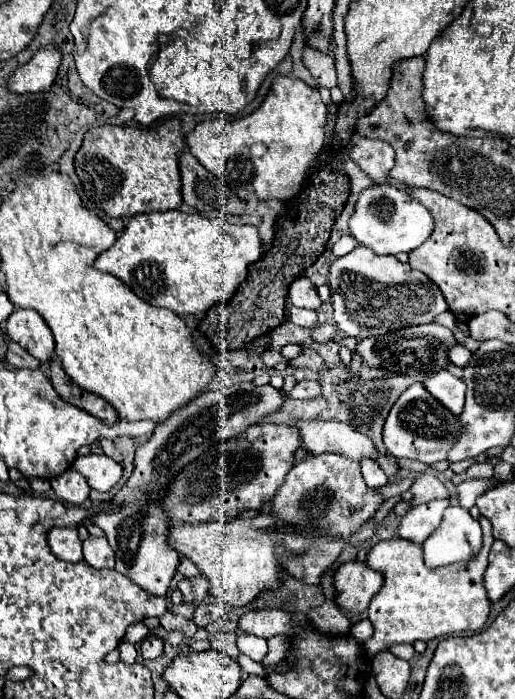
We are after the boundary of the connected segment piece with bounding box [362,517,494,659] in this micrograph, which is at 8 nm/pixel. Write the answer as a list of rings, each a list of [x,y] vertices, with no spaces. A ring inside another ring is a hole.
[[[480,517],[480,525],[484,533],[484,545],[478,553],[478,559],[472,559],[470,563],[454,563],[428,569],[422,561],[422,547],[402,537],[380,541],[370,547],[366,565],[382,573],[384,585],[372,597],[372,603],[368,607],[368,619],[372,621],[376,633],[372,639],[362,643],[364,655],[372,659],[378,651],[388,649],[396,643],[414,643],[418,639],[430,641],[452,633],[480,631],[484,627],[490,613],[490,601],[482,585],[482,575],[494,537],[492,525],[486,517]]]

